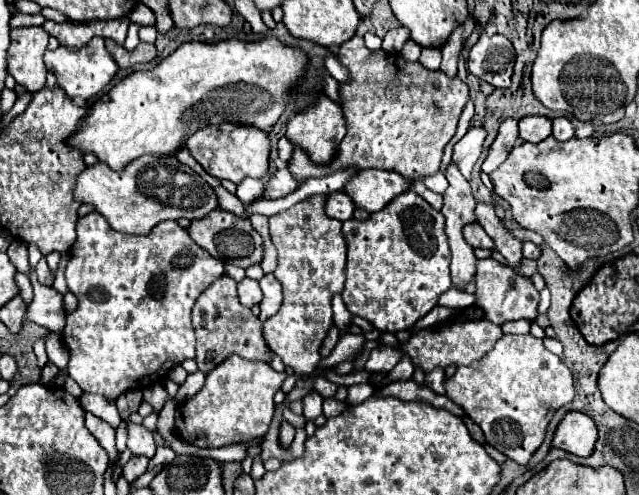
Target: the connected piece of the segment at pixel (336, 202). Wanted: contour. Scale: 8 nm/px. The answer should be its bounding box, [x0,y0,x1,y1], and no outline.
[325,192,355,220]

